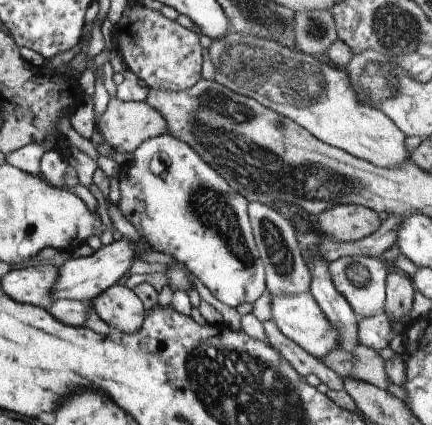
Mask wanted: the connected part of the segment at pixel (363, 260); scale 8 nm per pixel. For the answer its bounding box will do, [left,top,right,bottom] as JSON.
[328,255,391,318]

